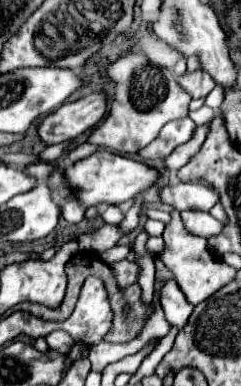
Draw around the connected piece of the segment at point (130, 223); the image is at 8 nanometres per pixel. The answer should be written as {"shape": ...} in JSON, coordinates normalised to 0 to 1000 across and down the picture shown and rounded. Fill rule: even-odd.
{"shape":[[[568,508],[568,523],[544,534],[544,544],[527,544],[519,570],[502,575],[502,585],[510,585],[510,596],[519,596],[519,601],[544,601],[544,596],[560,596],[560,591],[568,591],[568,580],[577,580],[577,544],[585,544],[585,523],[593,523],[593,508]]]}

